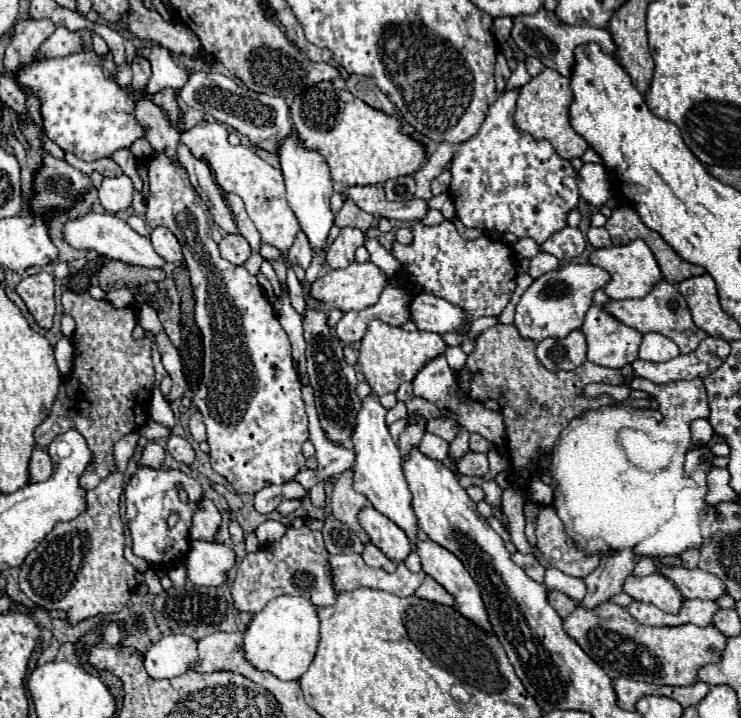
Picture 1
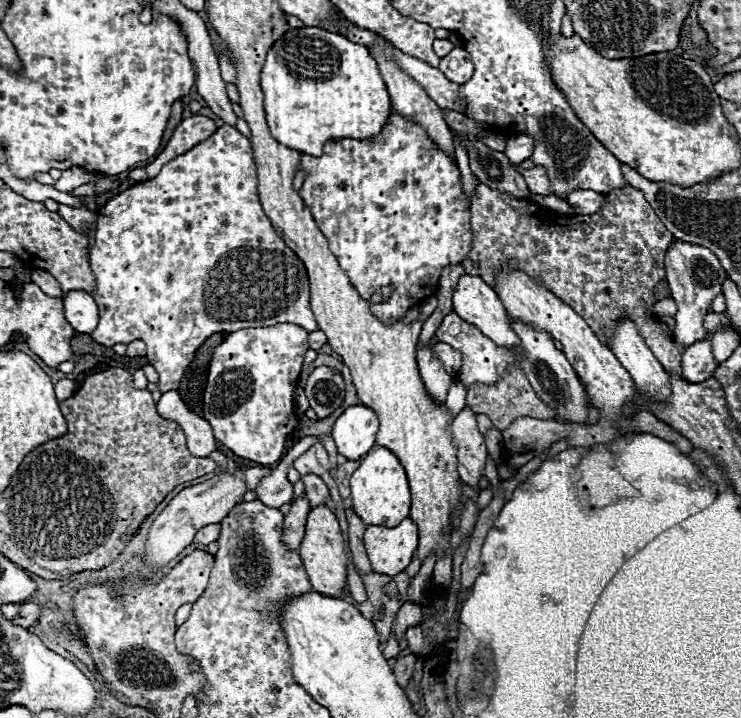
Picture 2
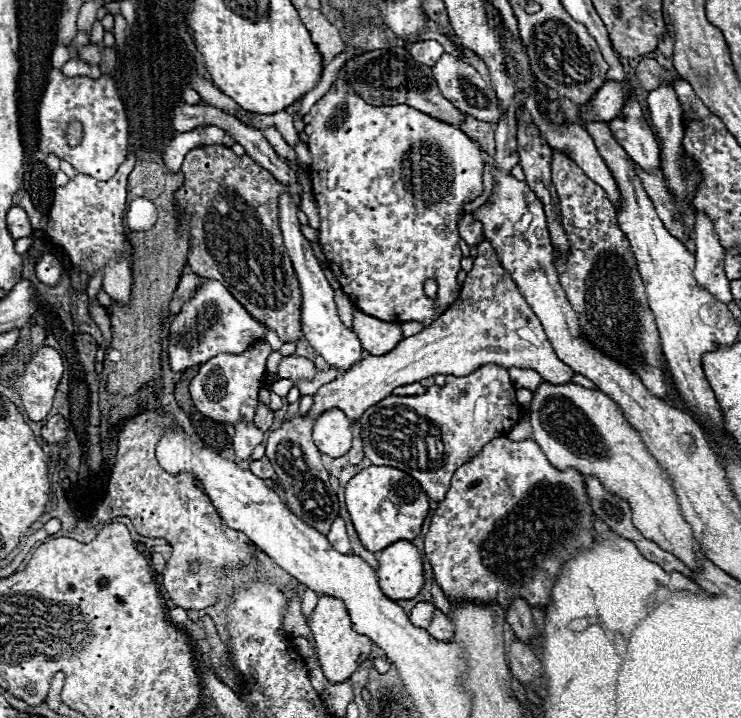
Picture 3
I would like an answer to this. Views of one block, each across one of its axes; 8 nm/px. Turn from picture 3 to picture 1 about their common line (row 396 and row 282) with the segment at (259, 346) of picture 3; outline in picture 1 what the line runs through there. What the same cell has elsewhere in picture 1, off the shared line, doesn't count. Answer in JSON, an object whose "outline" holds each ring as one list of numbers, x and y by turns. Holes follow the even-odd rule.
{"outline":[[154,150,148,160,150,192,146,200,146,224,150,228,166,226,174,232,184,250,186,268,196,296,196,324,202,332,204,344,204,372,202,380,192,394,192,402,204,416,210,444,212,468,222,474,238,494,256,494,270,484,284,484,292,480,304,466,302,444,308,440,308,416,300,396,300,378,292,360,292,348,286,332,282,330,274,308,266,300,256,276,244,266,234,266,218,252,218,244,210,238,212,214,192,188,188,172,180,162,170,160,164,152]]}

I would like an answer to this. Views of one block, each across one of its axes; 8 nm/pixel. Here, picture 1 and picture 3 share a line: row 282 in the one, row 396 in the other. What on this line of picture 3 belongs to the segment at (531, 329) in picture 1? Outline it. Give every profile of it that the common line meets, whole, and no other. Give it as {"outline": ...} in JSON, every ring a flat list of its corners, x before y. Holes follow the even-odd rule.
{"outline":[[542,382,532,392,530,424,536,444,556,468,564,470,572,466,582,474,600,478,606,490,618,494,630,504,634,526,644,534,644,538,650,538,664,550,676,554,688,568,698,566,696,554,704,556,704,552,694,540,690,524,680,514,666,472,654,462,638,434,606,394,582,388,574,382]]}

